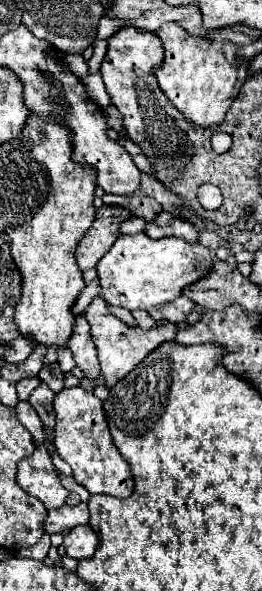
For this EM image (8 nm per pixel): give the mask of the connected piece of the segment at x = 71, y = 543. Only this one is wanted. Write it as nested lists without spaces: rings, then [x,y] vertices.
[[[77,525],[65,535],[63,547],[73,559],[89,559],[97,547],[97,535],[89,525]]]

